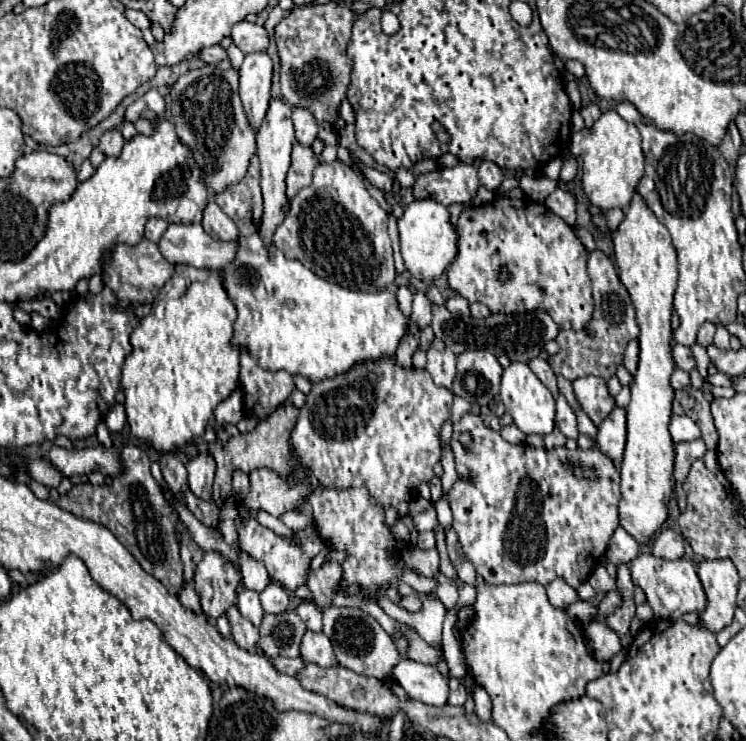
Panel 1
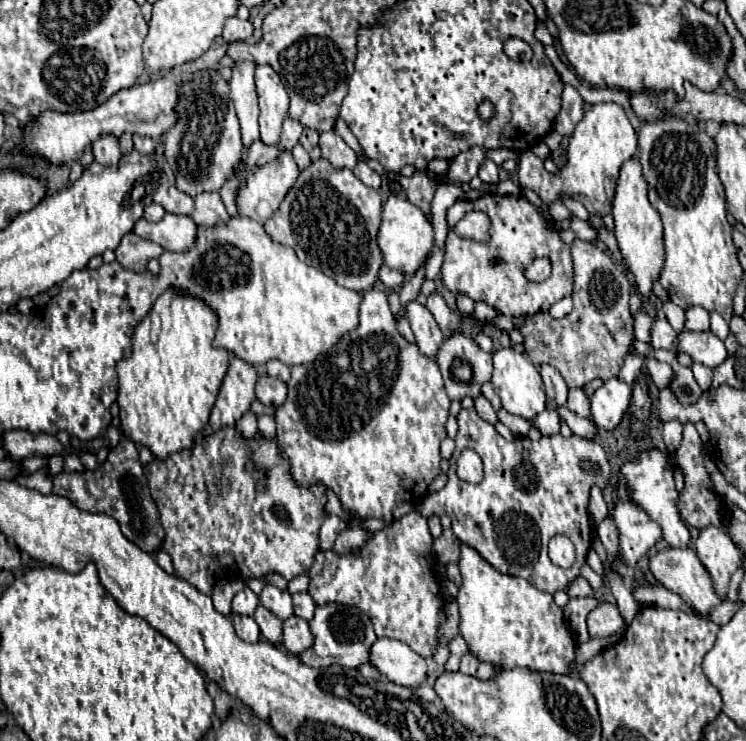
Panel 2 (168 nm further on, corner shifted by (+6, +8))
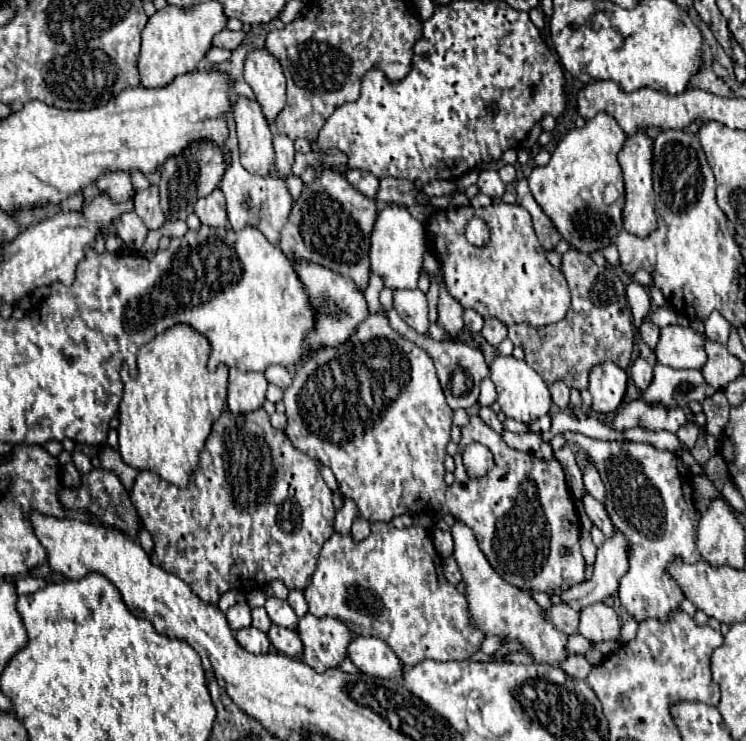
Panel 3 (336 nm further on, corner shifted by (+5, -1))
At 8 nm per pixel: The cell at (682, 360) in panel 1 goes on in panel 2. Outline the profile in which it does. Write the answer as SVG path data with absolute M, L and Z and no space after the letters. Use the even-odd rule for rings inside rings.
M656 318L650 330L652 348L666 348L676 354L676 332L666 318Z

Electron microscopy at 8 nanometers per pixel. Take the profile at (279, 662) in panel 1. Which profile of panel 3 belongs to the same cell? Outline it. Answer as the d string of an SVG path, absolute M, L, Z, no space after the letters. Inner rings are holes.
M311 613L299 619L297 631L305 645L303 661L317 673L339 667L347 659L347 647L355 637L345 621L333 617L321 619Z

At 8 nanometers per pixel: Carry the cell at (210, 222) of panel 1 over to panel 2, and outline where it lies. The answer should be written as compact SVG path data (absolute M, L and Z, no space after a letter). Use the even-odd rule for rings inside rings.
M204 192L194 198L196 208L192 214L192 220L202 226L218 226L224 224L230 216L224 208L222 196L218 192Z

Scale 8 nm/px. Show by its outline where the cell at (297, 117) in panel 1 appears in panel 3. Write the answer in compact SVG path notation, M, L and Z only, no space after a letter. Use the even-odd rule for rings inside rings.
M275 133L273 135L273 147L275 147L275 171L287 179L289 175L289 169L293 165L293 159L295 159L295 147L293 147L293 139L281 135L281 133Z

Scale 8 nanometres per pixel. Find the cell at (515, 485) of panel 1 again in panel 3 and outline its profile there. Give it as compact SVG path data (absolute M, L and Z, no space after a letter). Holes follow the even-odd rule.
M477 415L461 427L459 451L455 455L455 483L447 489L445 503L433 515L439 523L445 513L465 523L491 567L511 585L527 591L555 595L583 581L585 561L579 549L581 523L565 479L565 469L557 459L543 461L533 453L511 449L501 435L489 429ZM469 443L481 443L493 453L493 469L483 477L469 477L461 455Z

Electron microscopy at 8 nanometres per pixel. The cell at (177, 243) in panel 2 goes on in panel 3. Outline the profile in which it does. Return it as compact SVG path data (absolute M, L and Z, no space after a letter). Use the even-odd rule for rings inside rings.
M135 211L131 213L123 213L117 221L117 231L119 237L125 241L125 245L129 249L139 249L145 243L145 237L149 233L149 229L145 227L145 223L137 217Z

